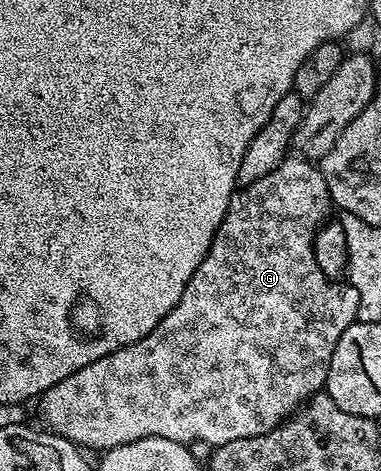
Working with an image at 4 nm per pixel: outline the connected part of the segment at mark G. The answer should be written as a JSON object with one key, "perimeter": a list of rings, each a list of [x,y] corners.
{"perimeter":[[[306,158],[283,160],[281,166],[273,170],[273,174],[265,174],[265,178],[257,178],[257,182],[236,191],[229,202],[229,210],[225,210],[225,218],[209,246],[209,254],[201,262],[201,266],[197,266],[193,278],[189,278],[185,294],[181,294],[181,302],[177,302],[177,306],[173,306],[173,310],[169,310],[169,314],[165,314],[159,325],[149,334],[145,334],[145,338],[113,354],[105,354],[105,358],[97,358],[97,362],[89,362],[89,366],[69,374],[69,378],[57,382],[57,386],[49,386],[49,390],[45,390],[37,400],[39,416],[43,419],[42,427],[48,432],[54,432],[56,436],[63,436],[80,449],[106,450],[137,442],[141,438],[169,438],[173,442],[186,445],[200,440],[218,446],[225,442],[237,442],[237,438],[257,438],[283,423],[295,409],[302,408],[309,397],[326,385],[333,350],[337,350],[341,334],[345,334],[345,330],[349,330],[349,326],[356,323],[357,290],[353,290],[349,282],[332,282],[328,276],[321,274],[320,268],[317,267],[317,258],[313,258],[313,242],[317,230],[327,223],[332,212],[329,186],[323,173]]]}

